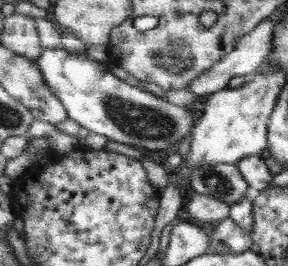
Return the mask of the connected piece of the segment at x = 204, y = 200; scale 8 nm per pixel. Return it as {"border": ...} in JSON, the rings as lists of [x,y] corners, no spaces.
{"border":[[[191,192],[186,199],[186,212],[190,215],[190,222],[199,223],[203,227],[212,222],[221,222],[229,217],[229,204],[210,196]]]}

